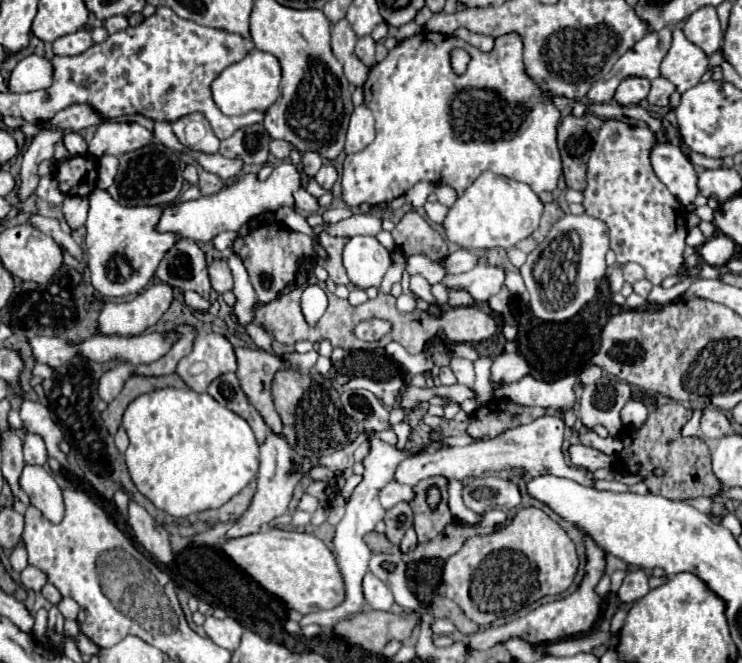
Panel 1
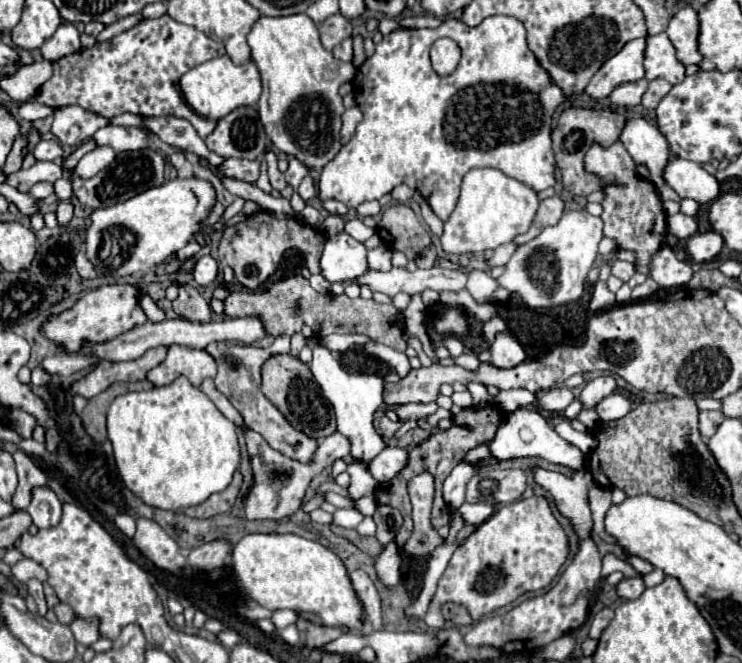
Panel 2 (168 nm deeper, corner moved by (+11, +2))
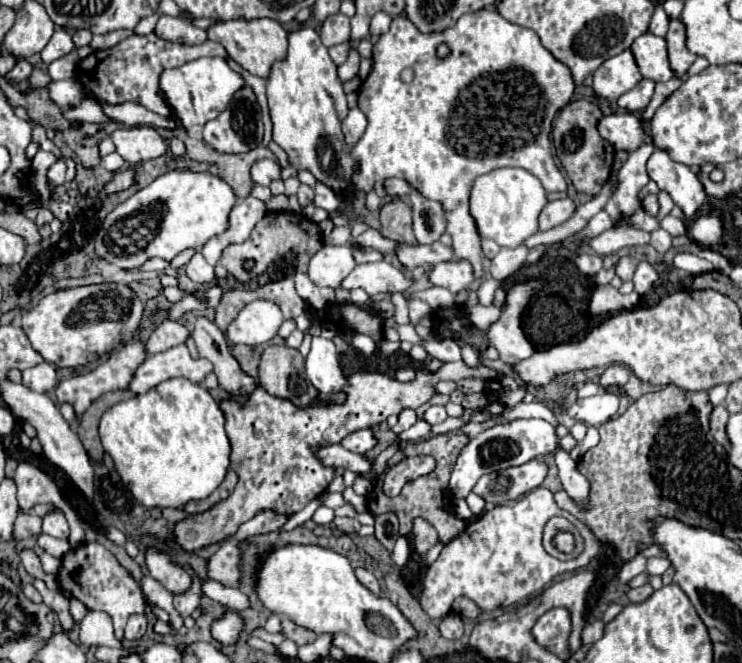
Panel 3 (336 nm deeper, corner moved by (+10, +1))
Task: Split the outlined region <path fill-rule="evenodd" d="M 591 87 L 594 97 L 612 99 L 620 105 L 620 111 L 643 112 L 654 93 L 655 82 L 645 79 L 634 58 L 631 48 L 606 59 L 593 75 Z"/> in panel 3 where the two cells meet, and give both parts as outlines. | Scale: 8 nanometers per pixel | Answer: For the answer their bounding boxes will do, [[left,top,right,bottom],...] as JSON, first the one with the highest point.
[[591,48,642,102],[615,78,655,112]]

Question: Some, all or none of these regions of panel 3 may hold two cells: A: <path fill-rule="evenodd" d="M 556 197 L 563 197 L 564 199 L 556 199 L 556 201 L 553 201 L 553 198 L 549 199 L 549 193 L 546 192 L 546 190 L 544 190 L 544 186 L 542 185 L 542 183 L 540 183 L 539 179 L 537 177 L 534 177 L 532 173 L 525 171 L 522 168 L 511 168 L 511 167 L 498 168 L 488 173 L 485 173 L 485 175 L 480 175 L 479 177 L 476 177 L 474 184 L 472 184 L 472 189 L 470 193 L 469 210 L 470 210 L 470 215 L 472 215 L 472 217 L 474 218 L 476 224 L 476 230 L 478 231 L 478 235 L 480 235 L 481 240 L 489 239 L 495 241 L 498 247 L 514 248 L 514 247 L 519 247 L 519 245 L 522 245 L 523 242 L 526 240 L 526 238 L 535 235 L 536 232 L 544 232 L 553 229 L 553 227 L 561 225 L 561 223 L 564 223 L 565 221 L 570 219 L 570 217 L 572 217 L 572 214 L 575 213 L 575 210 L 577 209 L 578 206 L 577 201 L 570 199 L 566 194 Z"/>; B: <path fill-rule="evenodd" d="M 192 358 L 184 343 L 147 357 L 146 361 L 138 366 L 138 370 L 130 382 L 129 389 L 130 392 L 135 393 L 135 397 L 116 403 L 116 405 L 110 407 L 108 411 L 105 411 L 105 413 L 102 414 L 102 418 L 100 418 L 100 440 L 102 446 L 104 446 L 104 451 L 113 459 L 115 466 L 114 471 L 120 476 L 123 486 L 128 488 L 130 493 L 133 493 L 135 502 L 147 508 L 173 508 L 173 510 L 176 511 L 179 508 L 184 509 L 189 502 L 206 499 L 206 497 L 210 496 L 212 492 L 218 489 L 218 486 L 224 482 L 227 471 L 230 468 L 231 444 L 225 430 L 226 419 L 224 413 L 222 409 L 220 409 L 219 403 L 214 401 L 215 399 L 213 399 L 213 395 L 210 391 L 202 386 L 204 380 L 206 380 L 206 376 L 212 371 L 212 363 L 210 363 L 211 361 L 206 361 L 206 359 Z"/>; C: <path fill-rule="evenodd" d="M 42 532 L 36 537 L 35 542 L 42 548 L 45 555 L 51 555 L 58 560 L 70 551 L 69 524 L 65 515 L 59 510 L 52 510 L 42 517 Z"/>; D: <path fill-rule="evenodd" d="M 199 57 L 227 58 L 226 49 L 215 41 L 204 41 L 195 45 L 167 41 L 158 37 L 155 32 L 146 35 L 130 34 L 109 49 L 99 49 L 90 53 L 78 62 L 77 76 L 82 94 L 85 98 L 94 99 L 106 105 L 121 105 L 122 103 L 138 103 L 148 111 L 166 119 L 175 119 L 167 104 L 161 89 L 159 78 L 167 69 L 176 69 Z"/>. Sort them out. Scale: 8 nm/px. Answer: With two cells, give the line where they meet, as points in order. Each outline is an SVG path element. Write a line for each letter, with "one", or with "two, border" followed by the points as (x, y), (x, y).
A: two, border (549, 199), (538, 216), (539, 231)
B: two, border (201, 385), (184, 376), (175, 376), (160, 382), (145, 392), (135, 394)
C: two, border (41, 533), (44, 532), (58, 538), (67, 539)
D: one

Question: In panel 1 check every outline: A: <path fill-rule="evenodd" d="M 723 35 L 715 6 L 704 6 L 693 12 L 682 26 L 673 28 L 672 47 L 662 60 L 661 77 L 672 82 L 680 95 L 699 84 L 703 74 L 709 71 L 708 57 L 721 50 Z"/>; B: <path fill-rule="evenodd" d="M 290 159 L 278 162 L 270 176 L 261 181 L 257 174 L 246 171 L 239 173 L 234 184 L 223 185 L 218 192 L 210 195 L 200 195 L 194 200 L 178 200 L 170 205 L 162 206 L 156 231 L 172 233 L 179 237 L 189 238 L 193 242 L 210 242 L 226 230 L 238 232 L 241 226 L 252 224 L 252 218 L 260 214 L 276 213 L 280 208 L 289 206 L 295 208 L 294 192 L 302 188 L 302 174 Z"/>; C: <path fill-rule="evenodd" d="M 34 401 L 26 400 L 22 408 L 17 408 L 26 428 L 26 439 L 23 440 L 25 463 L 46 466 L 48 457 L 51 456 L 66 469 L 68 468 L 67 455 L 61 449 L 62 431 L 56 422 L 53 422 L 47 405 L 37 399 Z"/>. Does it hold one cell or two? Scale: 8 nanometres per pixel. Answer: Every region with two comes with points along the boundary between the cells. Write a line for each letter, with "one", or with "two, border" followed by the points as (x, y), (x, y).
A: two, border (682, 26), (683, 34), (708, 56)
B: one
C: two, border (26, 432), (32, 431), (37, 433), (43, 439), (46, 452), (49, 455)

